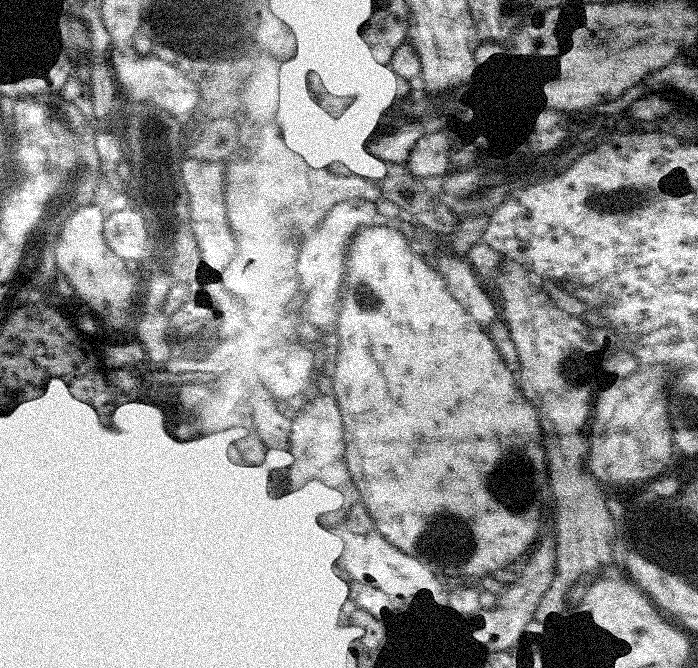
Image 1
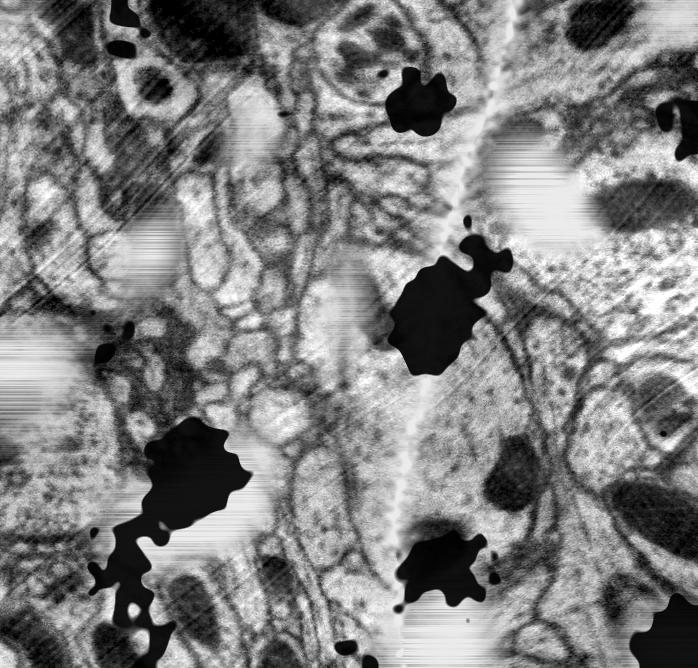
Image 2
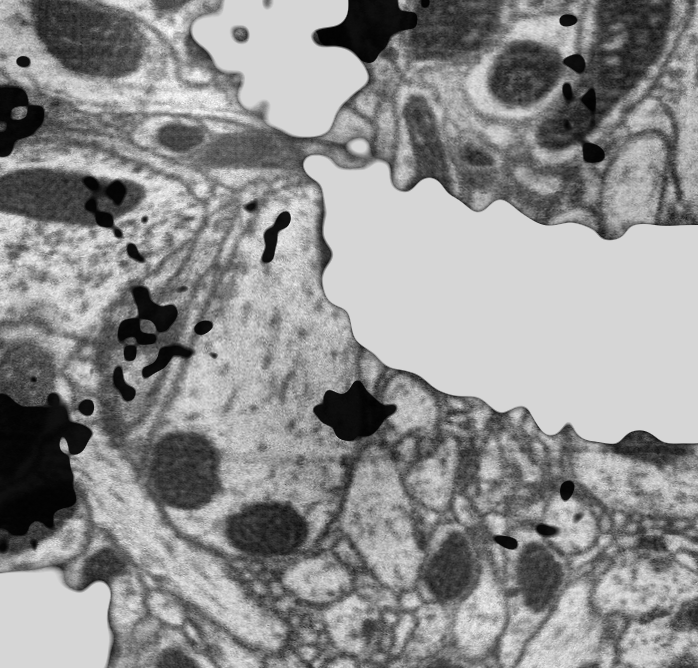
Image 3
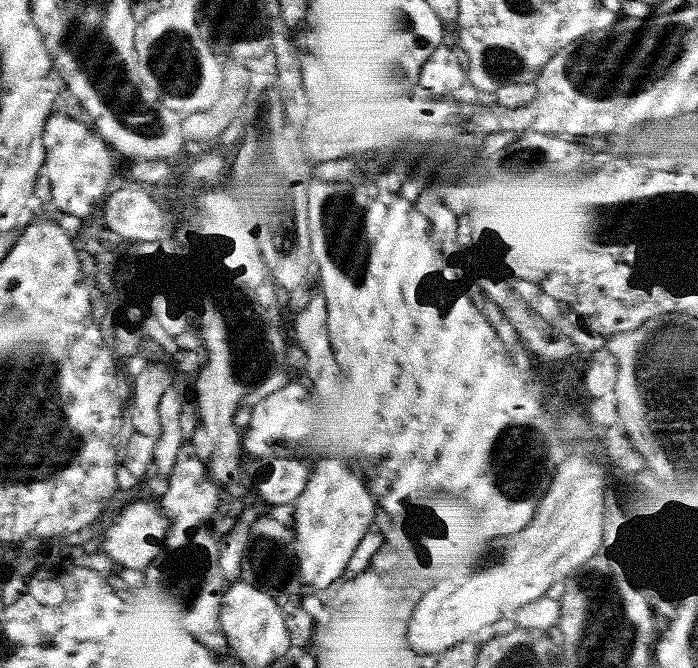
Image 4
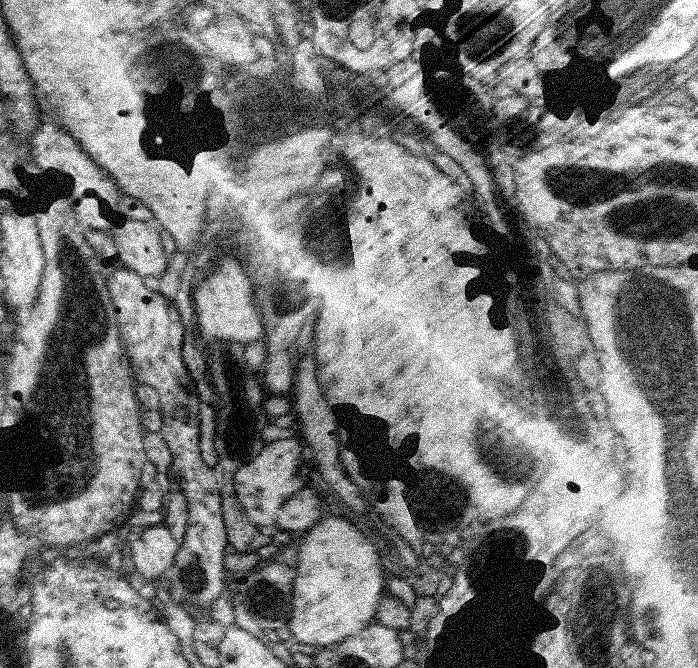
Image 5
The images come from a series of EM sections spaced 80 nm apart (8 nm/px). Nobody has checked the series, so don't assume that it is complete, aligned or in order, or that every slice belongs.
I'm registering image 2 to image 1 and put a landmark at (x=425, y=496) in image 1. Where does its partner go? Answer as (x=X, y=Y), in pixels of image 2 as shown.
(x=419, y=511)

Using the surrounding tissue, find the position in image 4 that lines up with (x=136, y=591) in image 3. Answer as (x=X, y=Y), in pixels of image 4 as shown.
(x=562, y=605)

